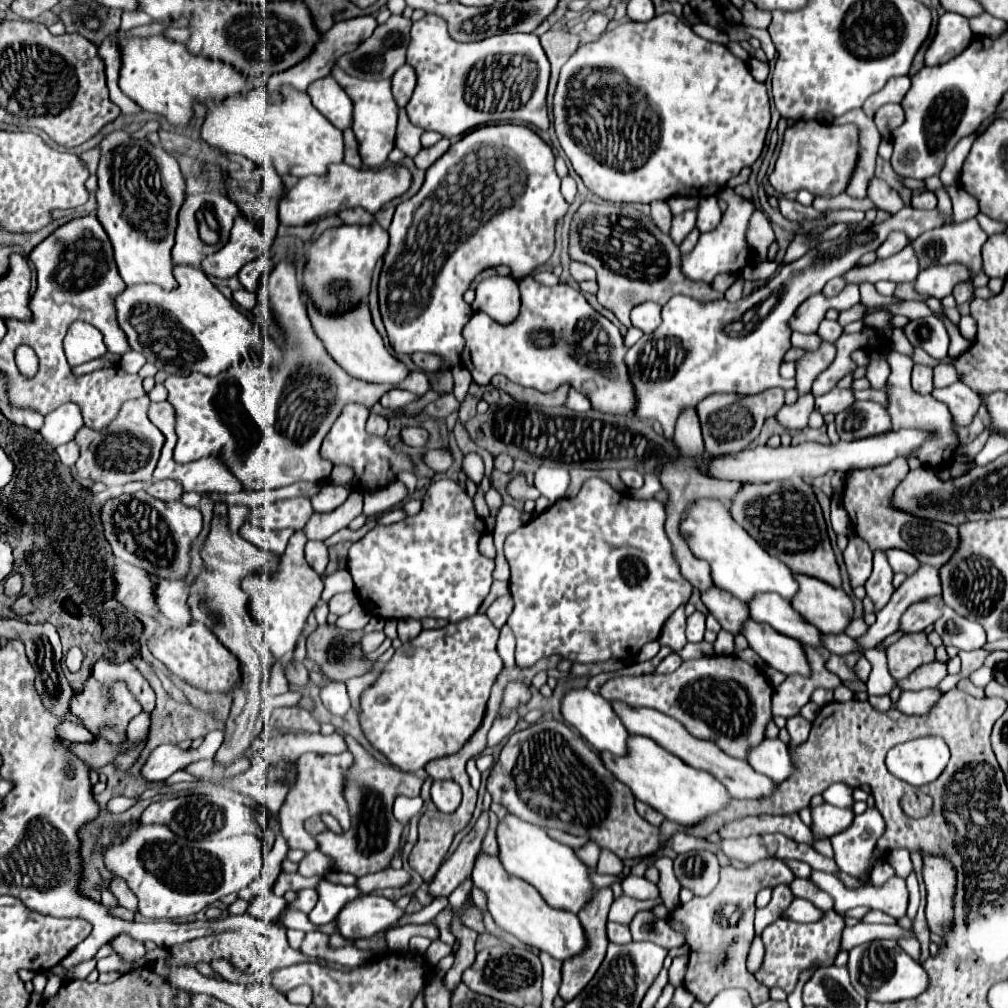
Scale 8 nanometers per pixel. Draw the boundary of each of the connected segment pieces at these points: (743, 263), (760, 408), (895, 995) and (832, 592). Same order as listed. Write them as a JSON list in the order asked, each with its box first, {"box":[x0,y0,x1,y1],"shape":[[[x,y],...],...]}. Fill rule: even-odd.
[{"box":[682,187,758,283],"shape":[[[730,187],[722,189],[718,193],[718,197],[722,197],[728,203],[728,209],[724,211],[722,223],[708,233],[702,233],[696,247],[690,253],[682,253],[682,271],[684,277],[692,279],[692,281],[704,281],[704,283],[712,283],[716,275],[720,273],[732,273],[738,275],[742,273],[744,267],[752,265],[752,249],[746,241],[746,231],[748,231],[748,221],[752,217],[752,213],[758,209],[750,199],[744,199],[740,195],[736,195]]]},{"box":[696,387,784,455],"shape":[[[772,387],[758,395],[732,395],[732,393],[708,395],[696,405],[706,451],[712,455],[742,451],[752,439],[758,437],[764,421],[768,417],[774,417],[782,405],[784,405],[784,389],[780,387]]]},{"box":[848,939,928,1003],"shape":[[[876,939],[850,949],[848,969],[850,969],[850,981],[856,987],[856,991],[862,997],[880,1003],[912,999],[918,997],[928,987],[928,975],[922,969],[922,965],[916,963],[908,953],[904,953],[898,941],[894,939]]]},{"box":[792,575,854,635],"shape":[[[796,575],[796,579],[800,591],[792,599],[792,607],[826,635],[844,633],[854,617],[854,603],[844,589],[834,589],[832,585],[808,575]]]}]

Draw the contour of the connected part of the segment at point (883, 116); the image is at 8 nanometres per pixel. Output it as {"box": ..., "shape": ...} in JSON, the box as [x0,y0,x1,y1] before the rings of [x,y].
{"box":[874,103,902,139],"shape":[[[888,103],[874,113],[874,119],[876,119],[876,125],[878,125],[882,137],[892,139],[892,131],[898,125],[902,125],[902,107],[894,105],[894,103]]]}

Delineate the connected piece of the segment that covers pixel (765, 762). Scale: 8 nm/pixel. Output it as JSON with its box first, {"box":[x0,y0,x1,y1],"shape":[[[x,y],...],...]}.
{"box":[748,739,794,783],"shape":[[[764,739],[758,747],[750,751],[748,763],[758,773],[768,775],[774,783],[782,783],[784,779],[788,779],[794,769],[788,745],[780,739]]]}

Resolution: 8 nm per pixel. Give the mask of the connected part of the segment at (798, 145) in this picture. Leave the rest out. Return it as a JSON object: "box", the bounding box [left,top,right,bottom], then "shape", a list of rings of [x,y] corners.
{"box":[770,119,860,197],"shape":[[[816,119],[796,121],[784,133],[784,143],[770,175],[770,185],[782,195],[806,189],[812,195],[834,197],[846,191],[858,165],[858,133],[860,129],[856,125],[826,125]]]}

